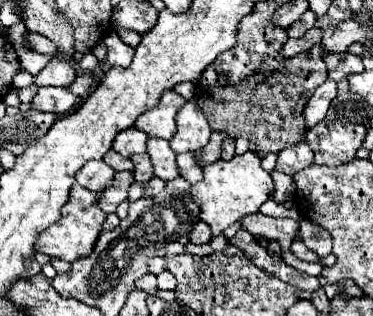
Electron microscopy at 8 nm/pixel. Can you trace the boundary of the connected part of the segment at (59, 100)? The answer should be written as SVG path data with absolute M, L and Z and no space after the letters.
M41 87L39 93L31 101L31 109L43 111L43 113L65 115L71 111L75 101L77 101L77 95L73 95L65 87Z

